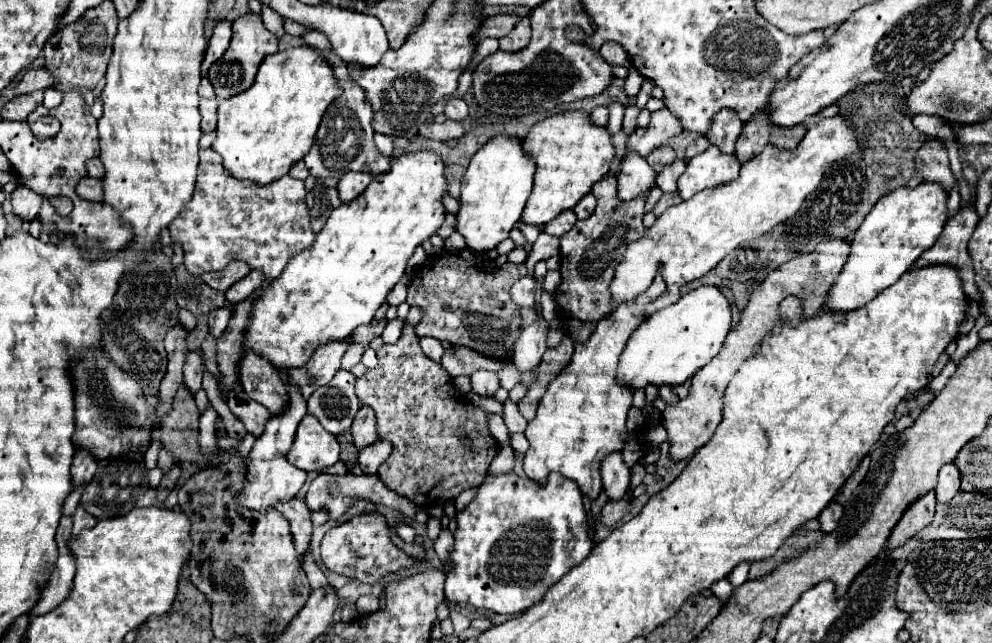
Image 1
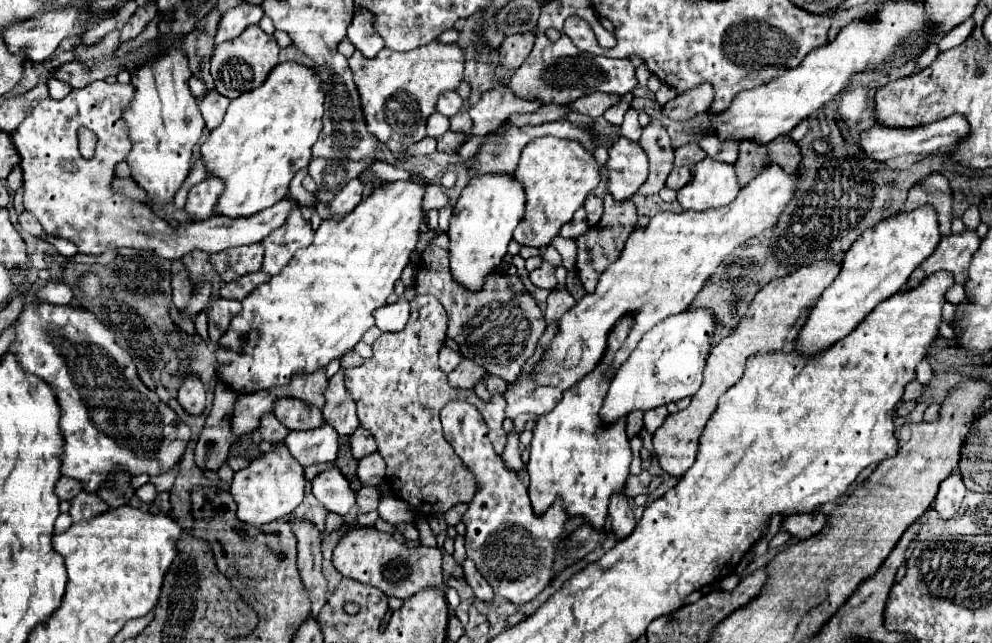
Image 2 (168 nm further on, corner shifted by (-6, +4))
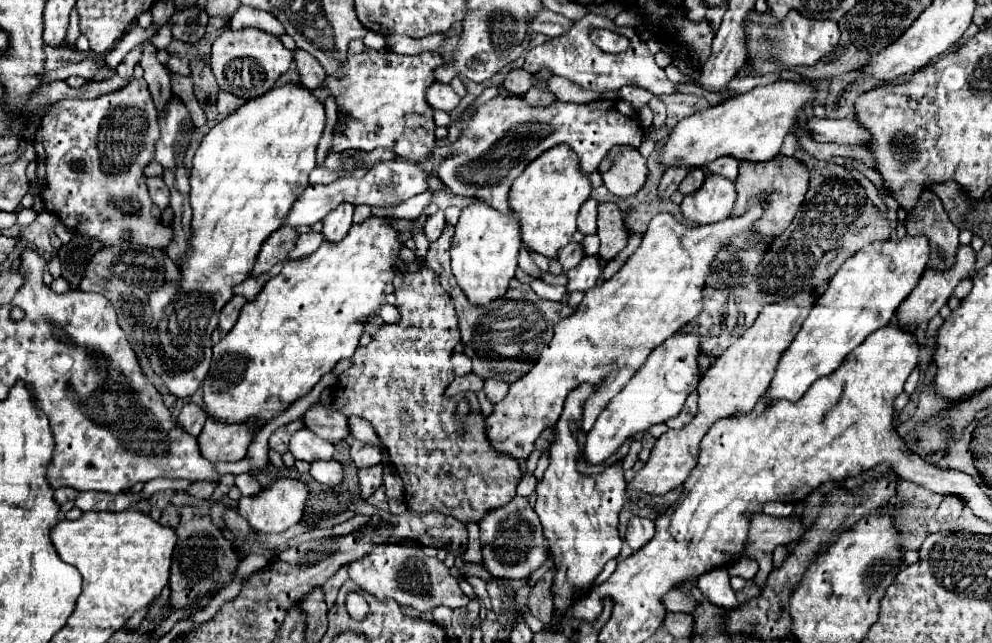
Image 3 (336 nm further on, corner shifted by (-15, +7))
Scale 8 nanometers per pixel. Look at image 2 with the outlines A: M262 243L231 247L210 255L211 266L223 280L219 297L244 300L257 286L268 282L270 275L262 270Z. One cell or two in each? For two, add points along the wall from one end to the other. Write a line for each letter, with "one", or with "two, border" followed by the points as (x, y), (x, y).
A: two, border (261, 269), (242, 275), (223, 283)

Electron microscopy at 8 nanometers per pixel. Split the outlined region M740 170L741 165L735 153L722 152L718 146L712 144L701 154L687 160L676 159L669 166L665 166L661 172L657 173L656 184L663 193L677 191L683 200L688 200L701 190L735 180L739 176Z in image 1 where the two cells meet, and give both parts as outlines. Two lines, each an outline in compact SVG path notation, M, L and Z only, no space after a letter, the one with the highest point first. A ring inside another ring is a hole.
M715 144L686 161L686 170L677 183L677 193L683 200L701 190L735 180L741 170L736 154L722 152Z
M676 159L669 166L665 166L661 172L657 173L657 187L663 193L676 192L678 179L685 172L686 167L687 161L685 159Z

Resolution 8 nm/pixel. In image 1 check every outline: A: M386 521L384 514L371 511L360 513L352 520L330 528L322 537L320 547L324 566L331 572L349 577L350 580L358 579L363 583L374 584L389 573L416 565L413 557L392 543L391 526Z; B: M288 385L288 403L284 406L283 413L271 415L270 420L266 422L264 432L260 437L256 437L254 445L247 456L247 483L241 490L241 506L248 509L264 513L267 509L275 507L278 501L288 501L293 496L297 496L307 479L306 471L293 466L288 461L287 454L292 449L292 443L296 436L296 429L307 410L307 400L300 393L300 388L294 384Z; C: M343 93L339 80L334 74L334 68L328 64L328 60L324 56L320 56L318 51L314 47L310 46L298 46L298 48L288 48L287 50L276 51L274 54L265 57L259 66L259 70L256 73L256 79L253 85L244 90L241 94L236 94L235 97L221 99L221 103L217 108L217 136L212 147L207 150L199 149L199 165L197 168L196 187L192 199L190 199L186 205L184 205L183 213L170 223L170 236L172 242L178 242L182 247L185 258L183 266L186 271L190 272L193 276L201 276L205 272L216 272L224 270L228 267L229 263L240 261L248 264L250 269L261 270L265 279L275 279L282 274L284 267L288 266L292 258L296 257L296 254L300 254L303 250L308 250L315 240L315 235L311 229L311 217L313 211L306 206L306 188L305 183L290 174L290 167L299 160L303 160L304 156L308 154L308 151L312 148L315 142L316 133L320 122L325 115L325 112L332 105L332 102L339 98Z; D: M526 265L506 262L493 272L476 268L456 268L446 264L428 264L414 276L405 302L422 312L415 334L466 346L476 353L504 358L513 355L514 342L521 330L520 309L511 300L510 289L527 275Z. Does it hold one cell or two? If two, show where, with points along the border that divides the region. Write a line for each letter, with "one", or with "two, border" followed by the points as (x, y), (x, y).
A: one
B: one
C: two, border (210, 147), (219, 155), (222, 165), (241, 180), (268, 184), (286, 174)
D: one

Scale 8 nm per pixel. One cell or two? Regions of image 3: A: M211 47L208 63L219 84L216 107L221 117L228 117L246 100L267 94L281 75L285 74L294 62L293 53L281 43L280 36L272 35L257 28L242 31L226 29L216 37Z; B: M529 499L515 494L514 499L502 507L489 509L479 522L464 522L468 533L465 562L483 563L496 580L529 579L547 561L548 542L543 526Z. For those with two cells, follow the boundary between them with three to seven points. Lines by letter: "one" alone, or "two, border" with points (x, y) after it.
A: two, border (220, 90), (231, 92), (245, 100)
B: two, border (478, 522), (480, 542), (482, 562)

